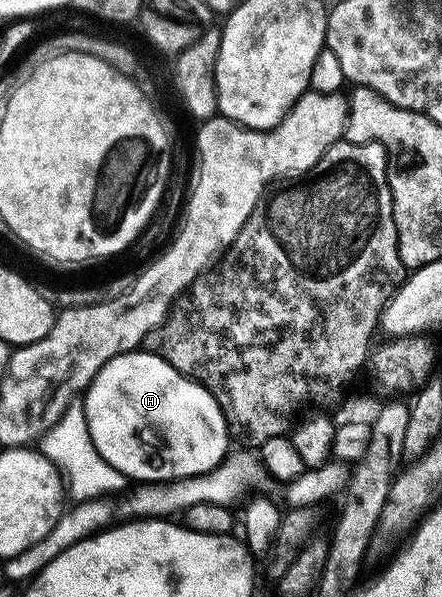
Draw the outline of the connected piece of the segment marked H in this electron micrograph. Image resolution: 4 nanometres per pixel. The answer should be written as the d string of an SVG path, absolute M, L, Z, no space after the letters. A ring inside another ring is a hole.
M128 351L126 355L107 361L84 392L83 406L95 449L116 471L123 473L126 480L167 483L169 480L207 474L226 462L228 455L225 454L229 451L231 436L213 394L151 351Z

